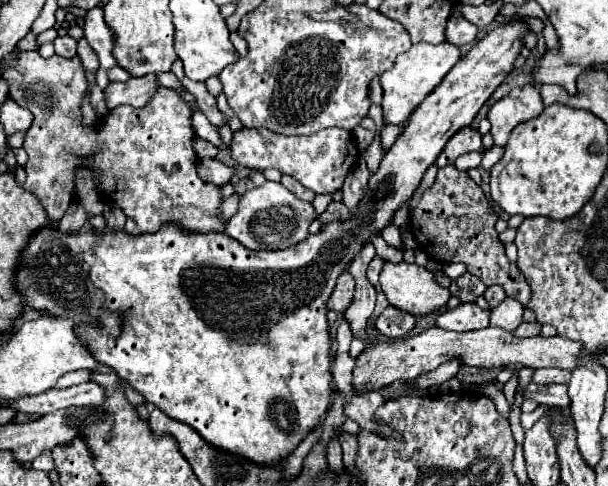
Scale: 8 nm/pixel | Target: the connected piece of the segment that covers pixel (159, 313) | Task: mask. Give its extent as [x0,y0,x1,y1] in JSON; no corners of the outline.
[16,17,530,463]

